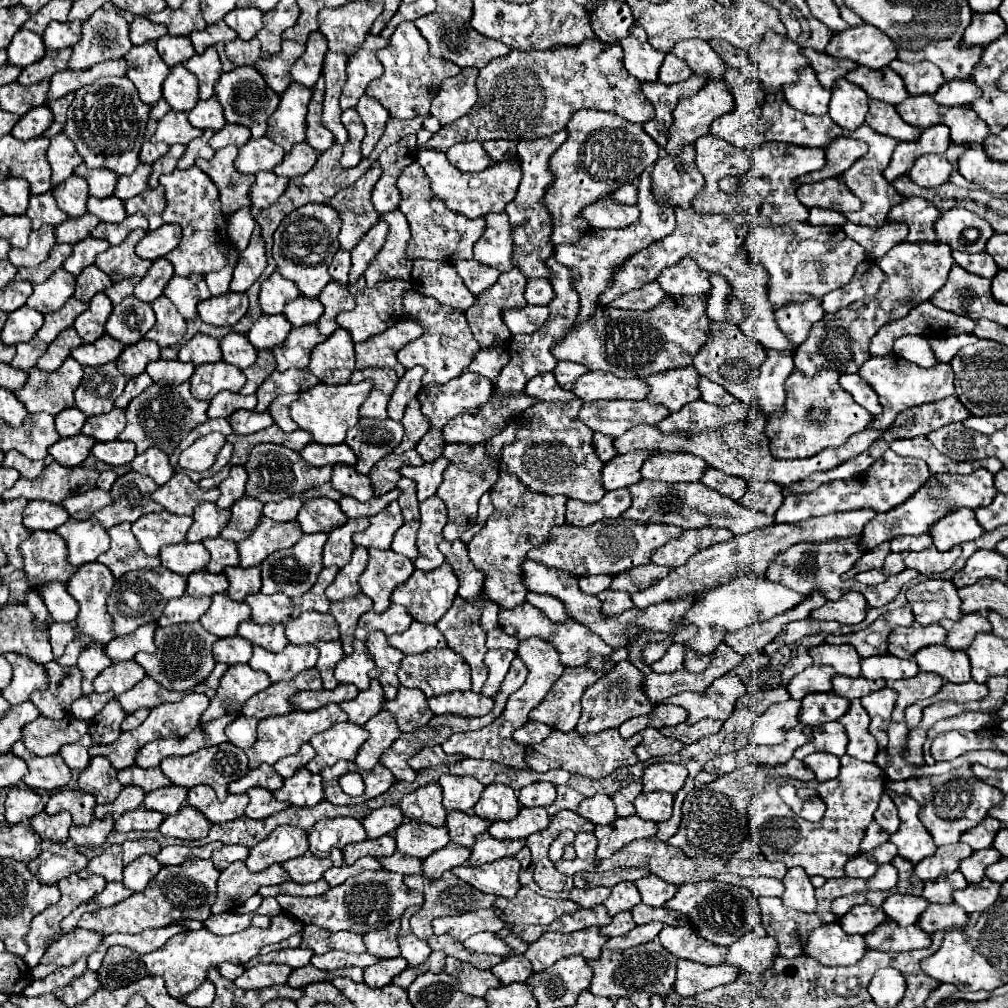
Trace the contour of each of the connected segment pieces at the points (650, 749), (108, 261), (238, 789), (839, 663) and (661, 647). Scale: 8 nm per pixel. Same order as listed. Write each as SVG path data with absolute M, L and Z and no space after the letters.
M647 727L641 731L641 745L635 747L635 755L639 757L639 761L647 761L651 757L663 757L663 755L673 755L679 753L683 749L683 743L663 737L657 729Z
M143 229L131 231L121 245L109 247L105 253L101 253L95 265L99 265L99 269L103 269L111 277L111 281L121 281L123 277L133 275L143 277L151 267L151 261L145 261L135 253L135 245L139 239L143 239L143 235L145 235Z
M259 765L251 769L247 775L243 775L241 779L233 781L229 785L229 793L245 793L251 787L263 787L263 789L277 791L283 787L283 777L279 777L279 773L275 773L271 765Z
M821 643L809 649L815 665L831 665L839 675L859 677L861 675L861 657L851 645L829 645Z
M671 637L663 641L663 643L649 643L649 647L645 649L645 653L643 653L643 661L647 663L647 665L651 665L651 663L655 663L657 659L661 659L663 655L665 655L665 651L667 651L667 647L670 647L673 643Z

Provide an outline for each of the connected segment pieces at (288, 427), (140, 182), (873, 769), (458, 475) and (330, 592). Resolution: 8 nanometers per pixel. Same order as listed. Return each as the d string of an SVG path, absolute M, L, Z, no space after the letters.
M279 395L269 405L269 413L281 431L295 431L297 429L295 421L289 417L289 403L295 399L297 399L297 395Z
M139 165L133 175L127 177L119 177L117 181L117 189L115 189L115 197L119 197L121 201L127 201L139 193L143 193L147 189L147 181L151 175L151 165Z
M845 755L841 759L839 775L831 781L817 783L823 789L823 797L827 797L827 811L819 823L809 823L795 815L779 797L775 781L765 785L753 799L749 823L757 831L759 849L769 861L781 861L785 867L803 867L805 873L821 875L825 879L843 877L843 865L847 863L849 855L859 851L859 843L867 825L873 821L873 813L879 805L885 785L885 771L879 769L875 763L865 763Z
M447 443L443 455L451 461L451 465L443 471L443 483L439 485L437 495L447 505L447 525L443 529L443 537L447 541L455 541L455 539L461 539L461 535L471 525L475 525L477 503L479 503L481 495L487 493L495 485L495 481L499 479L499 473L497 473L495 457L487 457L483 445Z
M357 547L353 551L353 557L351 561L339 569L335 581L327 587L325 595L329 601L339 601L339 599L347 599L347 597L355 597L361 593L359 589L359 575L365 571L365 565L367 565L367 549L363 547Z

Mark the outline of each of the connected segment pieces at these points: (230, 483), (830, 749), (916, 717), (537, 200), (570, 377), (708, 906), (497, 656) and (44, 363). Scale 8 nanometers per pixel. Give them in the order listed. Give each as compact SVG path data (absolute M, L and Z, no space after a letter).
M241 465L231 467L229 477L219 485L221 497L217 499L217 505L219 505L221 509L229 509L237 499L241 499L243 493L245 493L245 481L247 481L245 469L243 469Z
M831 721L827 725L813 727L813 741L799 747L793 753L793 757L803 759L805 755L815 753L815 751L825 751L825 753L833 753L837 757L843 757L845 749L847 749L847 733L839 721Z
M925 699L925 701L919 701L919 703L909 705L909 707L905 709L905 721L907 721L907 727L909 727L909 729L917 727L917 723L921 721L921 711L923 711L923 707L927 707L927 705L929 705L929 703L927 703L927 699Z
M567 129L551 135L551 137L541 137L535 141L521 141L517 145L517 155L523 165L523 179L517 189L517 195L511 203L507 203L507 217L511 225L511 235L513 235L513 267L525 273L525 277L549 277L549 269L545 267L545 259L553 253L553 245L549 243L551 235L551 217L541 205L541 195L545 189L553 183L553 175L549 171L549 157L557 147L563 145L563 141L569 137Z
M559 361L557 367L555 367L555 371L553 371L557 383L563 389L571 389L573 383L575 383L575 379L579 375L583 375L583 373L587 373L587 369L583 365L579 365L579 363L571 363L571 361Z
M703 881L703 883L687 883L681 885L673 899L667 901L667 907L673 911L679 911L687 917L689 925L699 933L699 937L729 947L739 937L743 937L749 931L755 931L759 937L767 935L761 925L761 911L757 907L757 899L749 889L719 883L719 881Z
M491 649L485 655L485 665L489 669L487 681L483 685L483 695L487 697L495 697L495 693L499 691L499 685L503 683L507 671L509 671L509 663L515 659L515 651L505 651L505 649Z
M67 327L63 333L57 335L57 339L53 343L49 343L45 355L37 361L37 367L45 373L57 371L63 365L63 361L67 359L67 355L71 355L71 349L79 347L81 343L83 341L77 335L77 331L73 327Z

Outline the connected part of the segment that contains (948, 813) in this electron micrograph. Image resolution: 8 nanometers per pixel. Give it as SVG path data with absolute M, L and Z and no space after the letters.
M961 767L951 773L935 775L935 777L913 777L909 781L891 781L891 789L895 789L897 793L911 795L917 801L919 801L919 793L923 793L919 819L935 839L937 847L957 843L967 829L975 827L981 819L987 817L987 811L991 807L1003 801L1003 791L979 781L969 767Z

